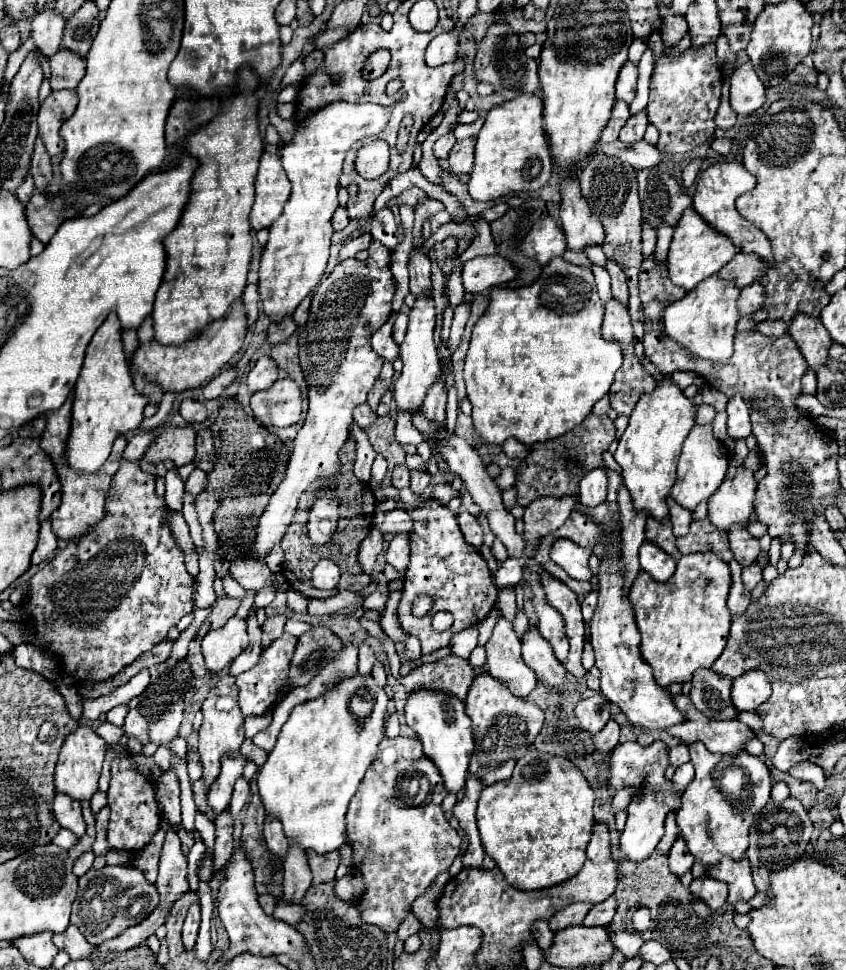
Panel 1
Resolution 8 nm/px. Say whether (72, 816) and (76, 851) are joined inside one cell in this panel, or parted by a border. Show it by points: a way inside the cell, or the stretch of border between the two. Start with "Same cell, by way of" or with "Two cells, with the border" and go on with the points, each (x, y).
Two cells, with the border (79, 840), (82, 837), (84, 837), (87, 831), (87, 822), (83, 816), (83, 811), (81, 808), (82, 805)

